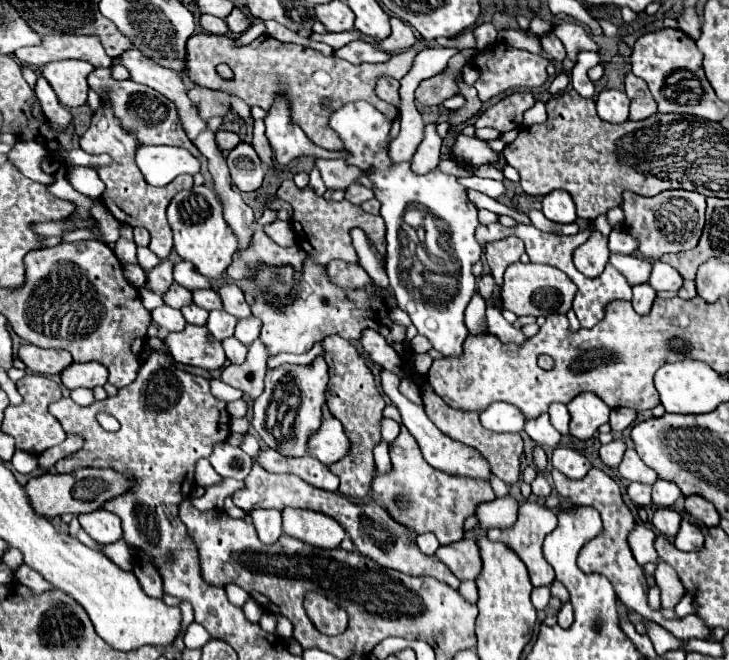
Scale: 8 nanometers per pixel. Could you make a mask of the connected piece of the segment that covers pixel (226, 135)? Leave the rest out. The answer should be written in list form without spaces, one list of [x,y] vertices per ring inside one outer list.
[[[217,130],[217,144],[219,144],[219,148],[227,154],[229,150],[233,150],[237,144],[241,142],[241,138],[235,134],[235,132],[231,132],[231,130]]]

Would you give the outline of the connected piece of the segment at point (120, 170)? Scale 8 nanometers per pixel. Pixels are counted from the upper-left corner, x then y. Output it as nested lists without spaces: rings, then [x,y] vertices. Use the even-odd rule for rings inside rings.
[[[107,98],[101,100],[101,106],[93,114],[91,128],[81,138],[81,148],[87,154],[109,154],[111,156],[111,164],[109,166],[95,166],[99,178],[105,182],[105,192],[101,194],[101,200],[111,200],[113,204],[117,204],[117,208],[121,210],[121,214],[117,214],[117,218],[123,224],[135,224],[135,226],[147,228],[149,234],[151,234],[149,248],[161,260],[167,258],[171,248],[173,248],[173,234],[171,234],[171,226],[167,222],[165,210],[167,210],[169,202],[173,200],[173,196],[177,192],[191,190],[193,176],[179,176],[177,180],[173,180],[171,184],[167,184],[163,188],[155,188],[155,186],[147,184],[143,174],[139,172],[139,168],[135,166],[135,150],[139,148],[139,140],[135,138],[135,134],[131,134],[127,128],[123,128],[119,118],[115,118]],[[139,204],[143,204],[143,208],[139,208]]]

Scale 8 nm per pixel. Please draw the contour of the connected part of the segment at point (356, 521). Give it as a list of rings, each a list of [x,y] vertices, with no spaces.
[[[253,464],[251,474],[245,478],[245,488],[233,494],[233,502],[235,506],[239,506],[241,510],[245,510],[247,514],[253,508],[277,508],[283,510],[287,506],[293,508],[307,508],[307,510],[315,510],[315,512],[323,512],[331,518],[335,518],[345,532],[351,536],[353,544],[357,546],[357,550],[361,554],[365,554],[367,558],[375,560],[379,566],[383,568],[393,568],[399,570],[403,574],[409,576],[433,576],[445,584],[449,584],[451,588],[459,588],[459,580],[451,574],[451,570],[435,556],[427,556],[423,554],[411,534],[407,534],[407,528],[399,526],[397,522],[393,522],[393,518],[377,504],[377,502],[353,502],[347,496],[341,496],[337,492],[327,492],[327,490],[319,490],[315,486],[309,486],[305,480],[291,476],[291,474],[271,474],[267,470],[263,470],[259,464]]]

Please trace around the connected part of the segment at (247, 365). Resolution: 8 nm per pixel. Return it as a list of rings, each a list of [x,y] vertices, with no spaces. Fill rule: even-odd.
[[[255,340],[249,346],[247,360],[243,364],[237,364],[237,366],[231,364],[231,366],[223,368],[221,380],[233,388],[243,390],[245,394],[249,394],[255,400],[263,392],[263,378],[267,374],[267,366],[265,366],[267,358],[269,358],[267,348],[263,348],[261,340]]]

